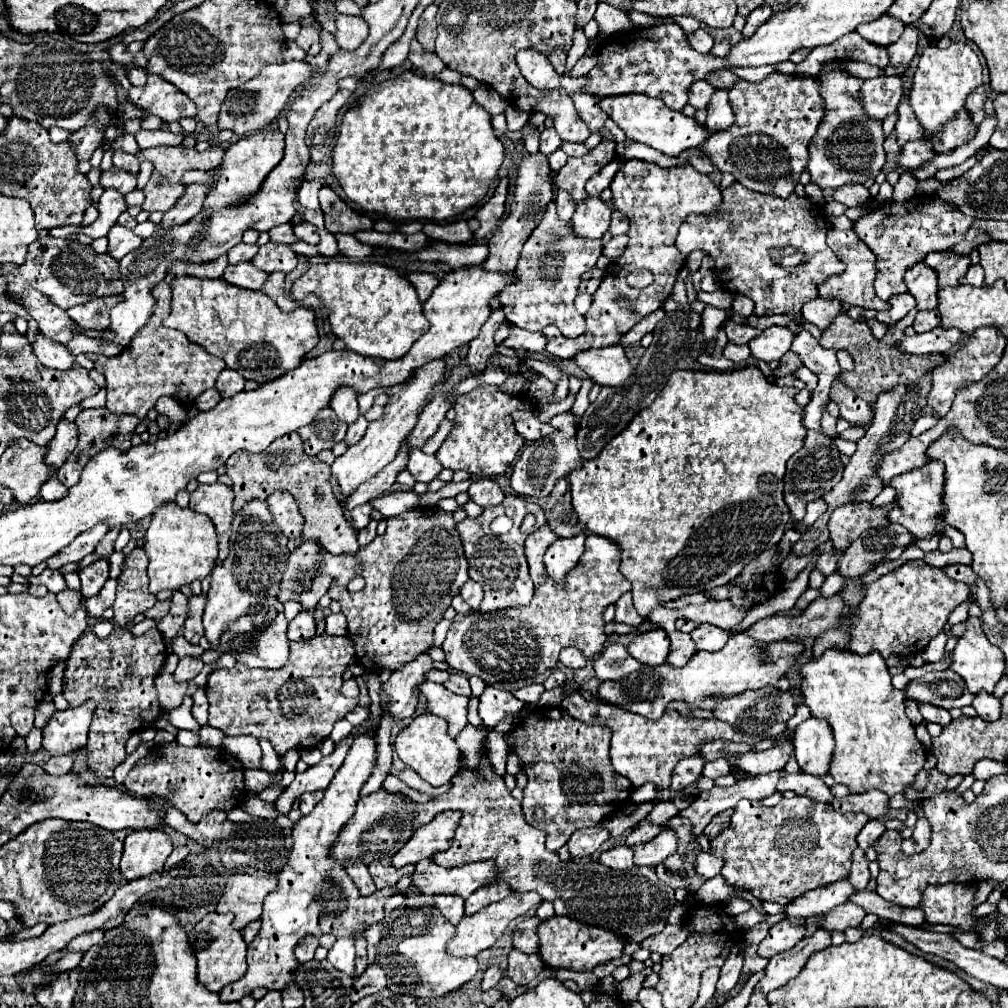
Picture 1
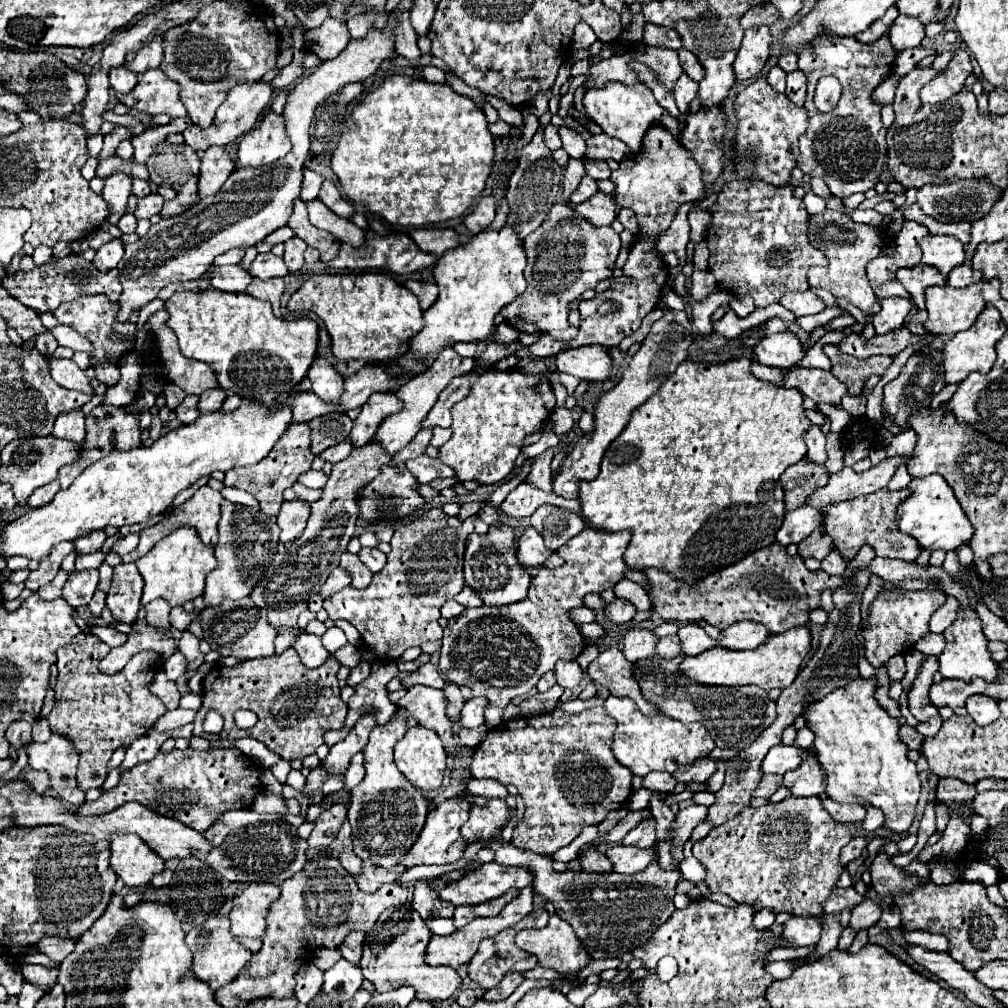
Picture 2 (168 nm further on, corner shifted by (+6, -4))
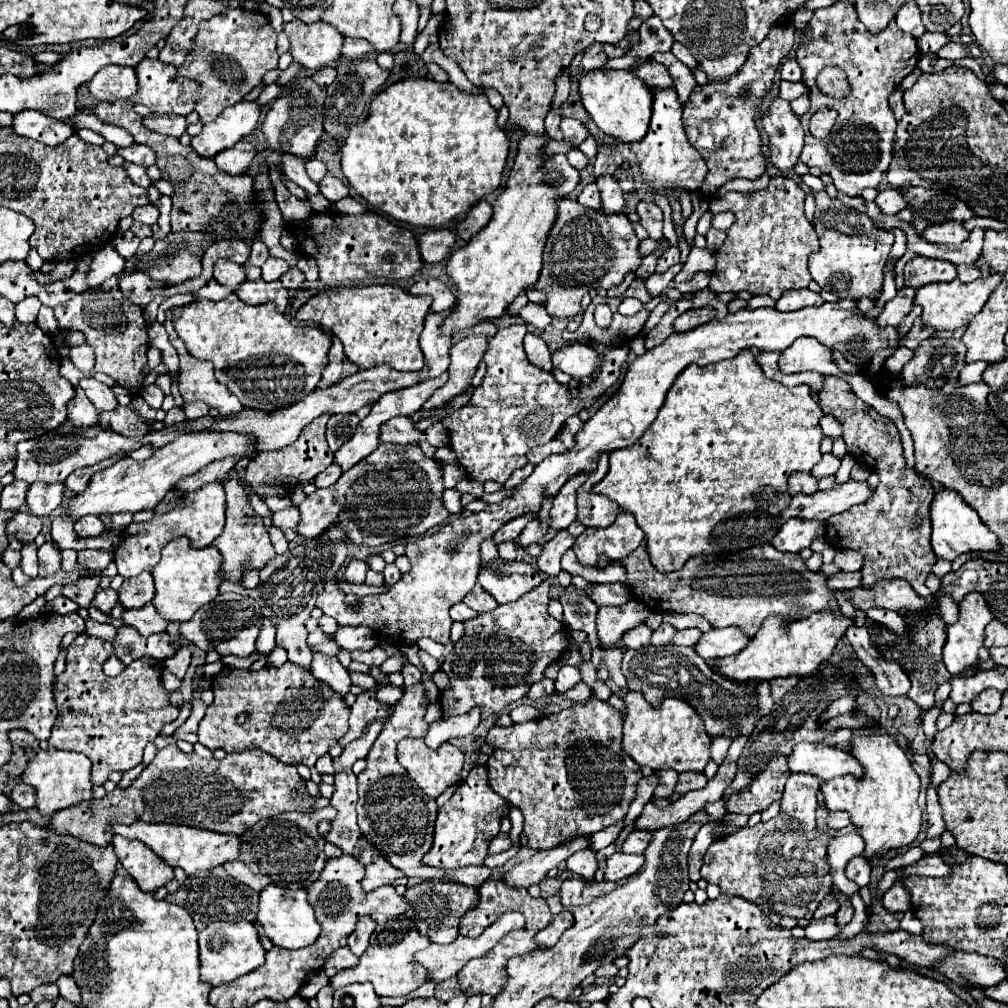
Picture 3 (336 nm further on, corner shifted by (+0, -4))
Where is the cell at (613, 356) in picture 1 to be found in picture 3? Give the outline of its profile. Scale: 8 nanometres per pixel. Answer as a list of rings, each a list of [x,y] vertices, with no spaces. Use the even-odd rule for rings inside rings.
[[[570,342],[556,350],[552,354],[552,364],[554,368],[560,368],[564,374],[572,378],[592,376],[600,368],[598,352],[592,346],[580,342]]]

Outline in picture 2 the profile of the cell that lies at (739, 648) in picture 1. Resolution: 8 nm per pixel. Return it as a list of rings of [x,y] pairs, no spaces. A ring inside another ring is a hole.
[[[798,626],[790,628],[782,634],[772,634],[754,650],[724,650],[724,648],[710,648],[698,656],[688,656],[680,668],[688,678],[694,678],[700,684],[710,686],[746,686],[756,684],[762,690],[772,688],[786,688],[794,682],[806,654],[810,652],[810,628]]]

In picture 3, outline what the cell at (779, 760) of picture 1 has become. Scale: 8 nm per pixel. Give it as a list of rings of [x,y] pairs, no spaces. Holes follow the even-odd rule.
[[[822,742],[796,744],[788,756],[788,768],[790,772],[812,772],[820,776],[820,780],[830,780],[844,774],[860,776],[862,772],[860,764],[856,764],[846,750]]]

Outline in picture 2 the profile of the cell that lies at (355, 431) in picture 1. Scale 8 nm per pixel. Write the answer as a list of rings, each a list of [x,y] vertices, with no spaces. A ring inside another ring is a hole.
[[[346,440],[346,442],[340,442],[340,444],[336,444],[336,446],[330,446],[326,452],[320,454],[320,458],[322,458],[324,462],[336,464],[336,462],[344,460],[350,452],[352,452],[352,444],[350,444],[350,440]]]

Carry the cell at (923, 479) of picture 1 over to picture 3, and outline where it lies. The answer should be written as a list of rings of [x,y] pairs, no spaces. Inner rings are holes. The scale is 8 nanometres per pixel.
[[[942,488],[934,494],[934,500],[930,504],[930,522],[932,522],[932,550],[938,558],[954,560],[956,556],[970,550],[996,552],[1000,548],[996,536],[982,524],[978,514],[952,488]]]

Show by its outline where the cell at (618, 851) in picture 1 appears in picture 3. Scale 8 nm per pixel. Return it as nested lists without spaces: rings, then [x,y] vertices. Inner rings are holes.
[[[586,848],[586,850],[580,850],[576,854],[572,854],[568,860],[566,860],[566,868],[578,876],[582,876],[584,880],[594,880],[594,874],[596,874],[596,868],[598,868],[598,862],[596,862],[596,852]]]

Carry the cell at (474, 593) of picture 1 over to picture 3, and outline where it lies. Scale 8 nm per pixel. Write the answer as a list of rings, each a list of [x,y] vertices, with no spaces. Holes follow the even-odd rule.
[[[476,584],[476,586],[464,596],[462,602],[464,602],[468,608],[476,610],[476,612],[486,612],[486,610],[492,610],[492,608],[498,606],[498,602],[496,602],[488,592],[484,592],[484,588],[482,588],[480,584]]]

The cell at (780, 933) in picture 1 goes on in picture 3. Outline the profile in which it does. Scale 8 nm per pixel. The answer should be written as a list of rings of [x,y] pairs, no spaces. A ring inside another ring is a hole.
[[[824,916],[818,920],[814,918],[804,930],[806,930],[808,940],[832,940],[838,934],[834,916]]]

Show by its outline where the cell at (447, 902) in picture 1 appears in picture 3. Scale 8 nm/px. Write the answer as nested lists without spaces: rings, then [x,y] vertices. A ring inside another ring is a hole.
[[[424,880],[424,882],[418,882],[418,884],[410,886],[404,896],[408,896],[408,902],[412,904],[412,908],[406,914],[408,914],[408,918],[412,918],[416,922],[416,928],[420,930],[420,934],[428,936],[436,944],[448,944],[448,942],[456,940],[458,922],[464,916],[464,912],[468,908],[476,906],[478,890],[470,888],[470,886],[456,884],[456,882]]]

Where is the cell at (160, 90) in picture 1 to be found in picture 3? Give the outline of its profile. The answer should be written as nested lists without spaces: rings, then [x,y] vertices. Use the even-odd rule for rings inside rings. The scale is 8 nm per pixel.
[[[144,58],[136,66],[136,76],[138,76],[138,92],[136,92],[136,96],[132,96],[132,102],[148,106],[156,114],[182,114],[182,116],[186,116],[196,108],[200,84],[178,76],[174,66],[162,64],[160,60]]]

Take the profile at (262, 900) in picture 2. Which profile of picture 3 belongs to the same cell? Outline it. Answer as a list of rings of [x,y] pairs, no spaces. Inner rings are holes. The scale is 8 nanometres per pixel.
[[[268,884],[268,888],[260,892],[256,922],[264,928],[266,936],[276,946],[290,948],[290,950],[312,944],[320,934],[320,924],[314,918],[314,908],[306,900],[306,890],[288,890],[288,888],[276,888],[274,884]]]

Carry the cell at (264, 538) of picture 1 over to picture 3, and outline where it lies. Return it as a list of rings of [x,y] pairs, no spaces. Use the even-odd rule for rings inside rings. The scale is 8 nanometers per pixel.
[[[228,480],[228,482],[224,482],[224,490],[226,490],[226,500],[228,500],[226,526],[224,526],[224,532],[212,542],[212,546],[216,546],[220,550],[220,554],[224,556],[222,568],[220,568],[222,580],[242,584],[246,570],[264,568],[276,556],[276,552],[274,552],[274,546],[270,542],[270,536],[266,532],[266,526],[262,524],[262,518],[252,512],[254,508],[250,506],[242,484],[238,480]]]

